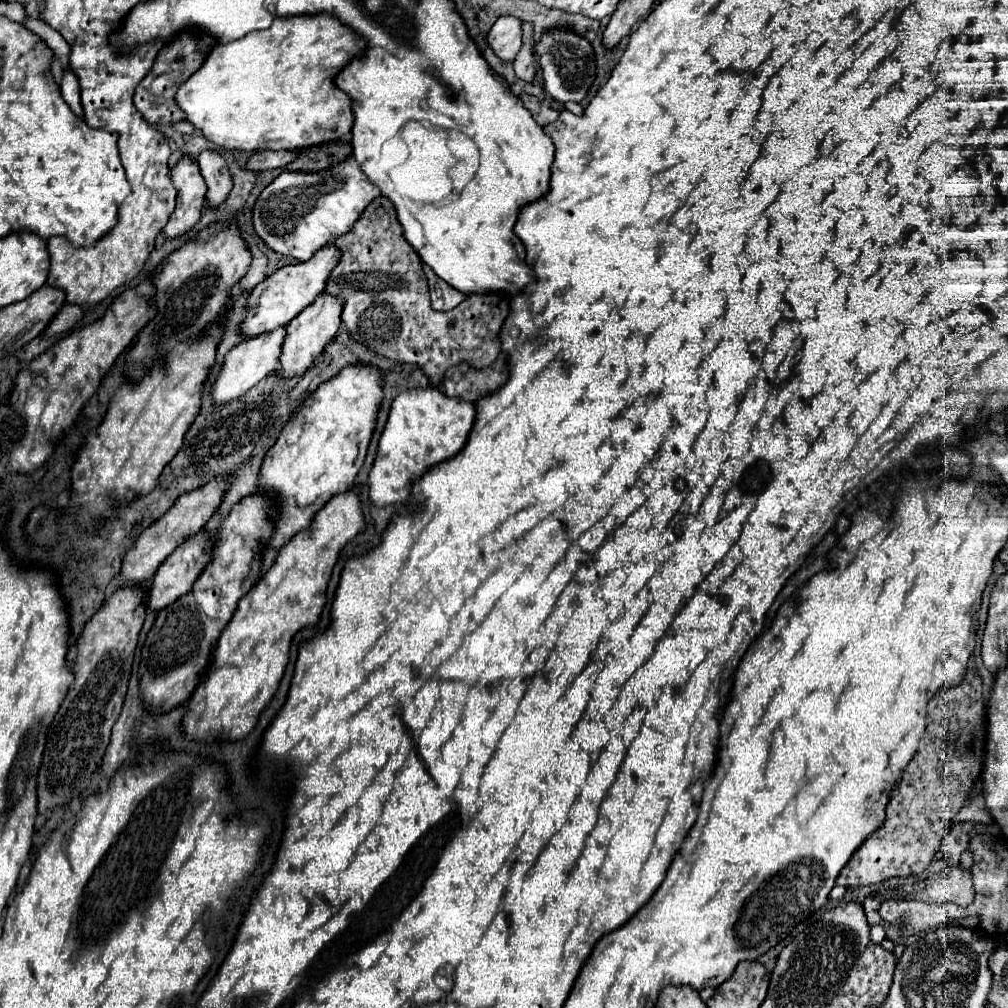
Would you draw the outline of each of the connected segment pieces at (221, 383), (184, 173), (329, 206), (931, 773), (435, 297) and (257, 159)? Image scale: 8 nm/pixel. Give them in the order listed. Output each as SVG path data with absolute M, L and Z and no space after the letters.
M279 327L279 329L273 329L273 331L267 331L265 335L257 335L253 339L245 339L241 341L237 347L233 347L227 355L225 355L225 363L223 363L223 371L219 373L213 389L211 389L211 395L213 395L213 401L215 403L227 403L227 401L233 401L241 395L245 395L257 381L261 381L267 373L271 371L279 371L279 355L281 355L281 345L283 345L283 339L285 339L287 331L285 327Z
M189 157L177 161L171 169L171 181L177 189L177 207L169 217L169 223L163 227L163 233L165 237L179 237L199 221L207 185L197 163Z
M353 155L329 171L283 171L259 195L253 207L253 227L273 251L307 261L317 249L347 233L377 195L381 195L379 187L367 179Z
M969 665L965 679L961 685L943 691L943 697L931 699L927 705L927 729L921 737L917 753L909 761L901 783L893 789L891 799L885 807L885 821L883 825L865 839L859 849L851 855L847 865L841 869L837 877L837 885L843 887L859 887L859 885L875 885L879 881L891 877L907 877L919 875L927 869L933 855L937 853L941 841L949 833L949 827L967 801L977 777L981 775L983 767L983 753L985 753L985 697L981 693L981 677L975 671L975 665Z
M427 265L423 267L427 281L429 281L429 293L431 293L431 307L435 311L451 311L453 307L457 307L463 301L463 295L453 289L451 285L447 285L443 279L439 279Z
M299 149L293 151L257 151L251 155L247 169L251 171L265 171L265 169L275 169L275 167L285 167L297 157Z

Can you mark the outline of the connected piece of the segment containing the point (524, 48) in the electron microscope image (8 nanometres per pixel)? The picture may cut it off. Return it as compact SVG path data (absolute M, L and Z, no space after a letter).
M523 21L523 45L521 45L521 51L517 53L515 61L513 61L513 69L515 69L515 75L523 81L533 81L535 79L535 57L533 57L533 25L531 23L525 23Z

